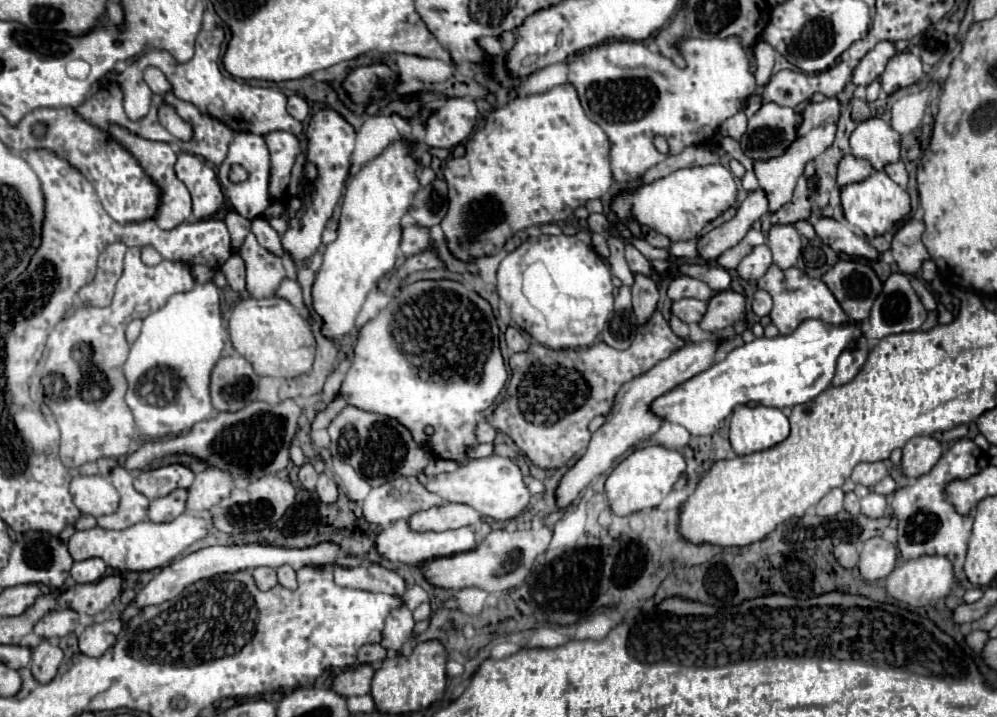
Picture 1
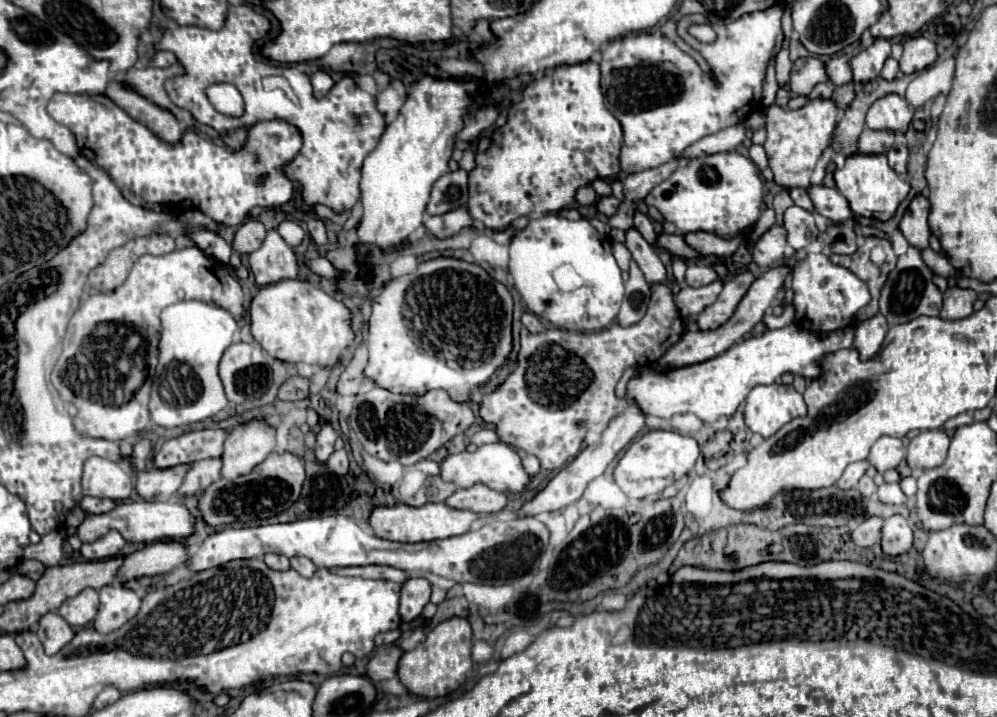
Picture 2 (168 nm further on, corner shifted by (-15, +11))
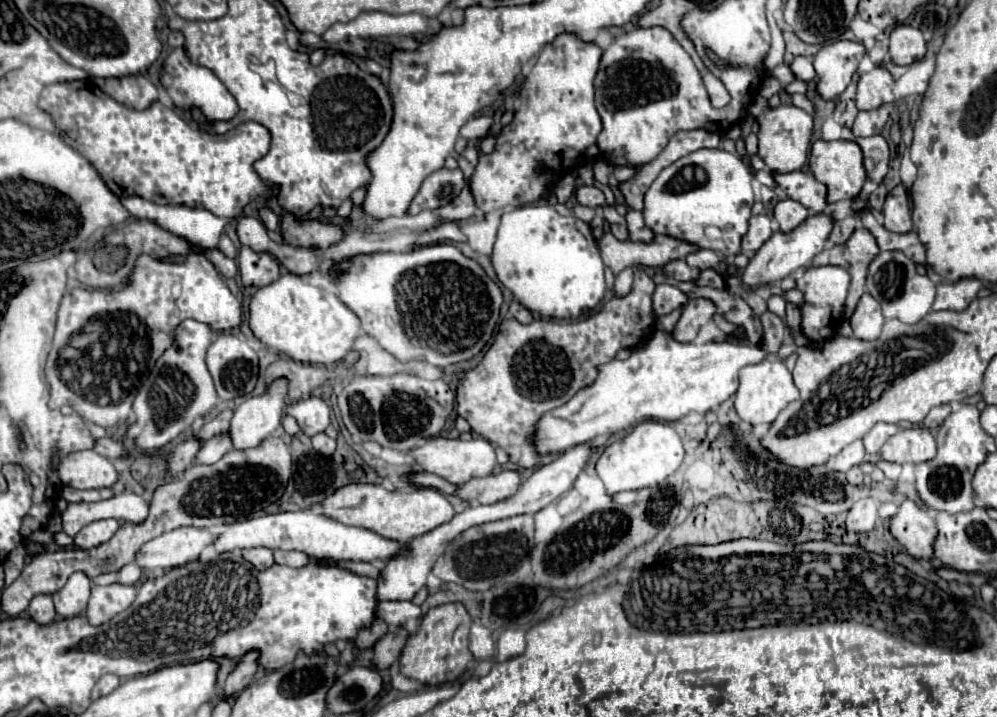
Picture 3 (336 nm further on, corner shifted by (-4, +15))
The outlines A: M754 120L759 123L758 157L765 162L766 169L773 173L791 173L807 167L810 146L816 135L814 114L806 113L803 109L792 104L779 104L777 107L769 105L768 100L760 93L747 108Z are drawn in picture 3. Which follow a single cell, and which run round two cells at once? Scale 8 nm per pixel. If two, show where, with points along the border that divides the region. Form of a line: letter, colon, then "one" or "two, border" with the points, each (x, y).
A: one

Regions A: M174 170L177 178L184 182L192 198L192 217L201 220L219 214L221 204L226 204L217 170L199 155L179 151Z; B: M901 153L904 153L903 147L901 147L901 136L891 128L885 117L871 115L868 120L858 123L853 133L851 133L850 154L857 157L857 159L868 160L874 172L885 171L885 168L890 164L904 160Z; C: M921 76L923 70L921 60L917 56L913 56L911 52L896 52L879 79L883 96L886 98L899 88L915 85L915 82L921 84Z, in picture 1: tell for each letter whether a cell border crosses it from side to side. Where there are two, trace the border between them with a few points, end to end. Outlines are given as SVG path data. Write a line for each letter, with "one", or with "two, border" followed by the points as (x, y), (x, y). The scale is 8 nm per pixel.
A: one
B: one
C: one

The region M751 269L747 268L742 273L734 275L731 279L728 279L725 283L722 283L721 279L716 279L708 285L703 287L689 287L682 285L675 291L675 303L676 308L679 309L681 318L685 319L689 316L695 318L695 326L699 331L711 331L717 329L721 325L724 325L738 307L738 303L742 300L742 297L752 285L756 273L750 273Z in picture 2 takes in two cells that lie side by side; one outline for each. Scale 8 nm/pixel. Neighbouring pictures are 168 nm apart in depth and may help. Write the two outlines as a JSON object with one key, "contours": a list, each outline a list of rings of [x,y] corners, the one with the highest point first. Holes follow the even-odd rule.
{"contours":[[[[747,268],[724,283],[724,288],[722,288],[722,292],[718,295],[716,301],[708,305],[708,308],[695,318],[695,326],[699,331],[717,329],[732,317],[738,303],[746,294],[756,276],[756,273],[750,273],[750,271],[751,269]]],[[[716,279],[703,287],[689,287],[682,285],[675,291],[676,308],[679,309],[681,318],[685,319],[689,316],[697,318],[697,315],[708,308],[708,305],[714,303],[718,295],[724,288],[724,282],[721,279]]]]}

